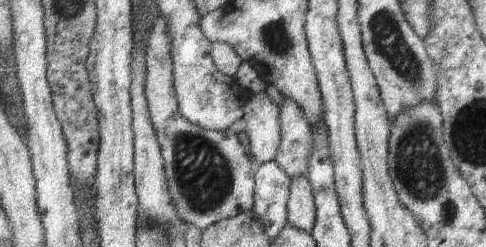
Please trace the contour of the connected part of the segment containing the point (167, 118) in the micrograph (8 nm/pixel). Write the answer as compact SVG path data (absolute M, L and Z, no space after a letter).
M163 16L155 22L147 38L146 95L150 101L151 120L158 132L171 196L179 216L187 224L204 231L220 220L235 218L254 210L255 173L237 134L231 129L212 131L193 124L179 108L171 56L171 24Z

